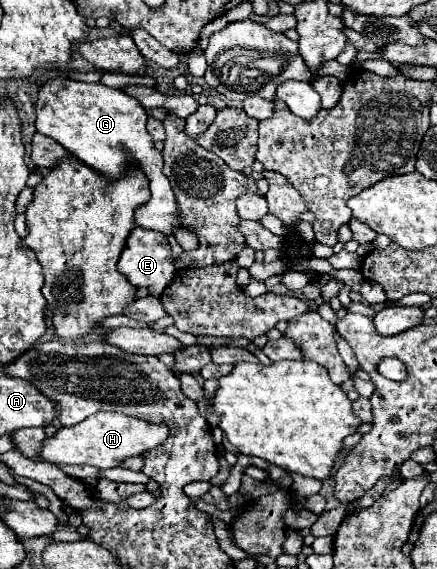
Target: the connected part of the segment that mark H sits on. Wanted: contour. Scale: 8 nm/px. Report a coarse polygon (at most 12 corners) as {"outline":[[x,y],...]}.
{"outline":[[96,413],[46,437],[42,459],[120,467],[170,435],[166,423]]}

